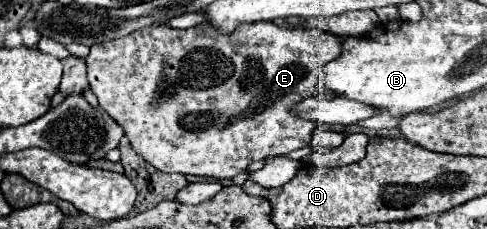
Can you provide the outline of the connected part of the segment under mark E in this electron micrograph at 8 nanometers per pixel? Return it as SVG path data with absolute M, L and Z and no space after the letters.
M246 23L246 27L238 27L234 35L196 35L194 27L190 29L172 29L168 25L152 25L144 27L140 31L134 31L126 37L112 39L106 43L96 43L90 47L90 55L86 57L88 65L88 81L90 89L98 97L100 107L124 129L132 149L158 167L158 171L164 173L182 173L182 175L198 175L198 177L214 177L214 179L232 179L238 173L244 173L250 163L274 155L286 155L294 149L310 145L310 135L316 129L318 123L314 121L304 121L304 119L294 119L290 115L290 103L298 103L298 99L304 99L308 95L322 95L322 97L332 97L330 91L322 91L318 85L318 77L322 73L322 67L330 61L336 59L342 51L342 39L340 35L322 31L322 29L290 29L290 27L280 27L276 23Z

